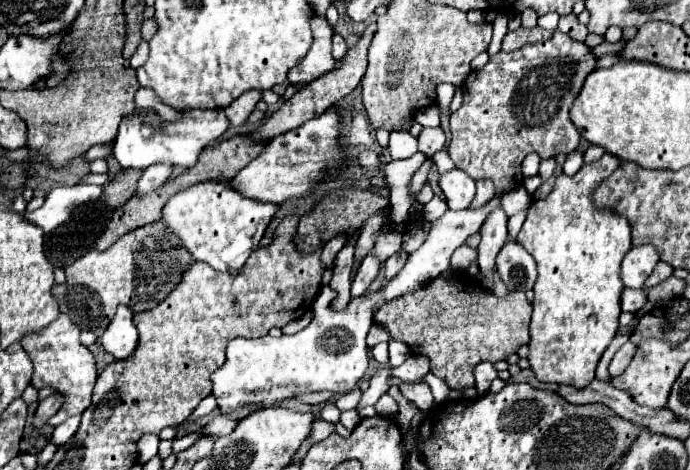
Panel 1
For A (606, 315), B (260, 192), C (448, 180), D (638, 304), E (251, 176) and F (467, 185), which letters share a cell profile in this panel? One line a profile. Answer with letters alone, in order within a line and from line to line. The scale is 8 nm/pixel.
A
B E
C F
D

